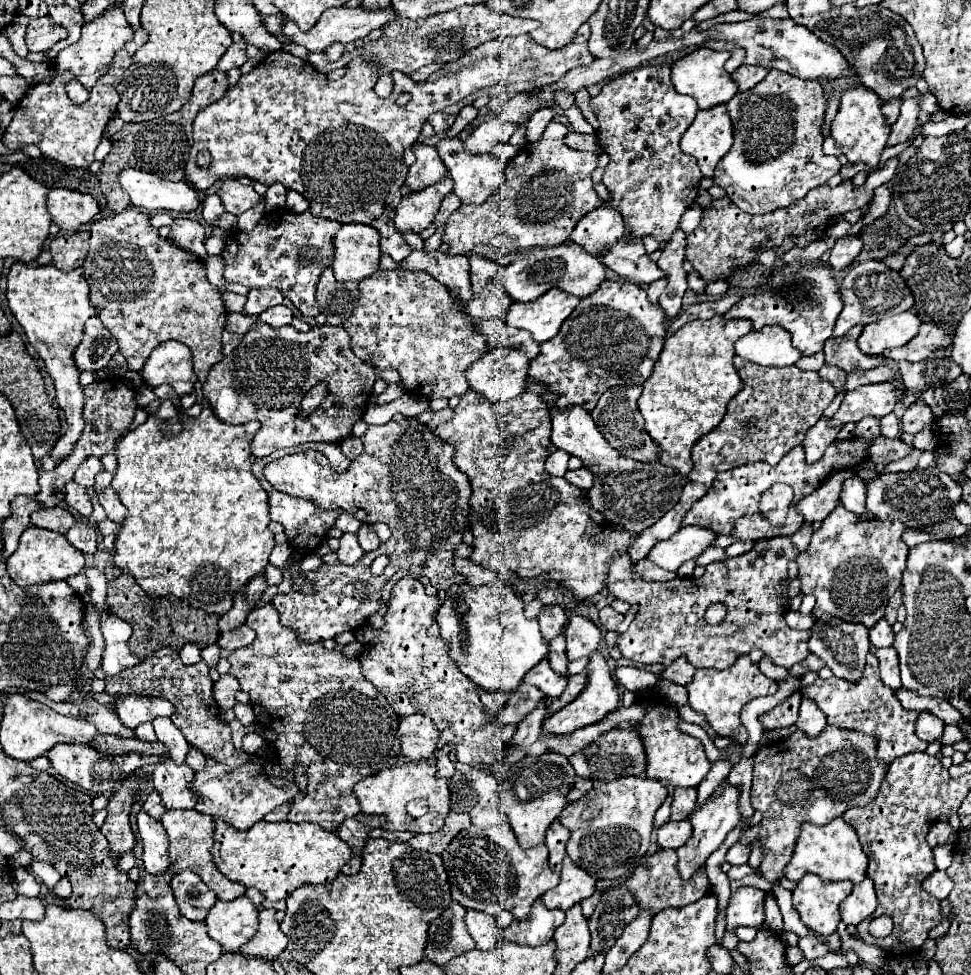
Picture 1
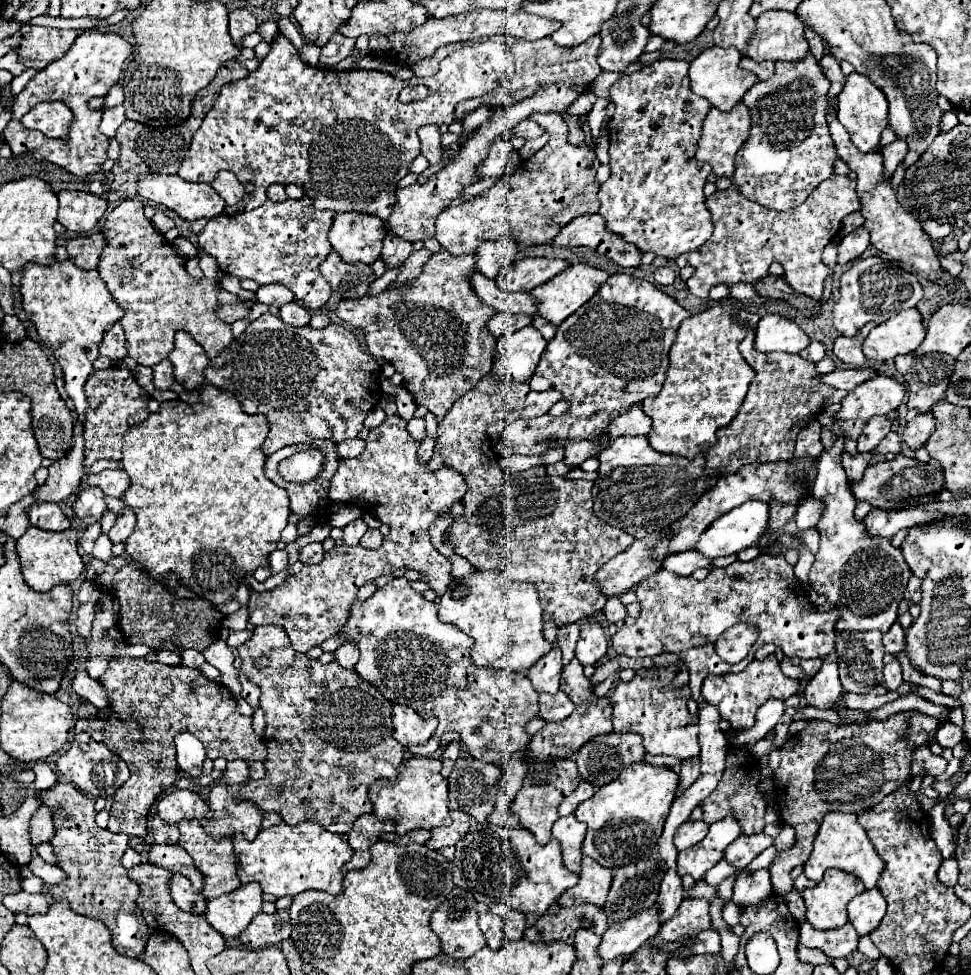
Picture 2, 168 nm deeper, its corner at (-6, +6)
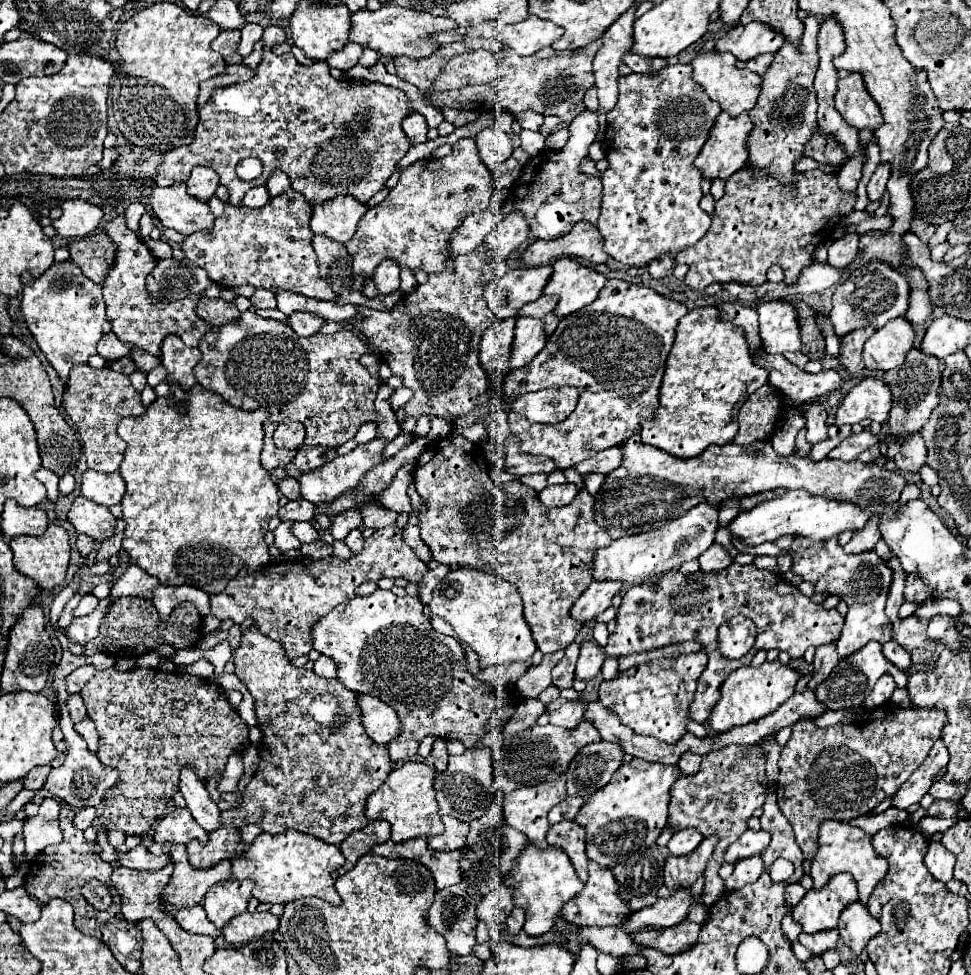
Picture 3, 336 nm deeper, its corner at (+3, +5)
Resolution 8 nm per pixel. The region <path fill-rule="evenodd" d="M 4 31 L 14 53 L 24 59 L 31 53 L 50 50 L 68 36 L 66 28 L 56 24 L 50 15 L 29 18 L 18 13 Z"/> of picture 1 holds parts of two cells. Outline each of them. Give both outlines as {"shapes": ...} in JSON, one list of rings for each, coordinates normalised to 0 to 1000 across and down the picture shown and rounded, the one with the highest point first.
{"shapes":[[[[19,13],[14,17],[14,22],[10,24],[10,28],[4,30],[5,37],[10,41],[14,54],[25,61],[28,61],[28,57],[32,55],[26,43],[26,34],[30,19],[26,14]]],[[[51,15],[32,17],[26,34],[26,43],[32,54],[51,51],[70,37],[68,29],[61,27]]]]}

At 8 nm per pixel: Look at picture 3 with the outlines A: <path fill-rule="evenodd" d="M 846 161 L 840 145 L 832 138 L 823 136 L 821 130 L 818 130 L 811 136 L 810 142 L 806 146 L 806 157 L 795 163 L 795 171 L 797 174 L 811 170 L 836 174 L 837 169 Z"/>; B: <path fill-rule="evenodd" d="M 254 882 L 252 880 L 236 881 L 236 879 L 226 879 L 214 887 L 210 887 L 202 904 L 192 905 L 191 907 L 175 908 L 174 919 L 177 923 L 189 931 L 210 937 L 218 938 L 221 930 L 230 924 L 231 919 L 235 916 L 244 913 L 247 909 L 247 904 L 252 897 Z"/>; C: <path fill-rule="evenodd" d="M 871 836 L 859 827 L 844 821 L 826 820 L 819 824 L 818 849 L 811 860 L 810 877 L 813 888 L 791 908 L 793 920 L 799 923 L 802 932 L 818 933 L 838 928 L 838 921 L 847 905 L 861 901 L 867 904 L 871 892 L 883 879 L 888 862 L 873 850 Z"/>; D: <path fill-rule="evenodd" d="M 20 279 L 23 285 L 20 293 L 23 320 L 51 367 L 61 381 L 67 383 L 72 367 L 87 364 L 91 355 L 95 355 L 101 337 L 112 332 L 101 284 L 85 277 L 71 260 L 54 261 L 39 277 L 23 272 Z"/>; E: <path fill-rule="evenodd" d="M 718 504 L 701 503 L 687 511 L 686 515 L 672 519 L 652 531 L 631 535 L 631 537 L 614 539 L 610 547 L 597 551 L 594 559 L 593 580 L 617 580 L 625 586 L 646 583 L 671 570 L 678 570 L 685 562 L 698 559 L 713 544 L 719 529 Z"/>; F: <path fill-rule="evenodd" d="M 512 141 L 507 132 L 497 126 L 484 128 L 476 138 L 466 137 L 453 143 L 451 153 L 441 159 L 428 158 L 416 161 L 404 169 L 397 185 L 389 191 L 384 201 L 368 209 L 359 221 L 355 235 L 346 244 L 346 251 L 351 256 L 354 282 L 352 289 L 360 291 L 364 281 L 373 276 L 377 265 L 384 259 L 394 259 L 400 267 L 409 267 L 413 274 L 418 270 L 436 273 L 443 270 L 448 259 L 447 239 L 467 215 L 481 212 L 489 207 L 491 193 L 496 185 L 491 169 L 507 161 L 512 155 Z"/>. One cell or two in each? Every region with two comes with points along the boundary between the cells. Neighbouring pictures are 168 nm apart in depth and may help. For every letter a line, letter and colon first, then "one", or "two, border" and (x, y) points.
A: two, border (806, 157), (808, 156), (822, 163), (829, 163), (836, 169)
B: two, border (202, 904), (206, 918), (220, 930)
C: two, border (813, 888), (823, 886), (838, 872), (847, 872), (856, 883), (858, 899)
D: one
E: one
F: two, border (476, 138), (478, 157), (490, 169)

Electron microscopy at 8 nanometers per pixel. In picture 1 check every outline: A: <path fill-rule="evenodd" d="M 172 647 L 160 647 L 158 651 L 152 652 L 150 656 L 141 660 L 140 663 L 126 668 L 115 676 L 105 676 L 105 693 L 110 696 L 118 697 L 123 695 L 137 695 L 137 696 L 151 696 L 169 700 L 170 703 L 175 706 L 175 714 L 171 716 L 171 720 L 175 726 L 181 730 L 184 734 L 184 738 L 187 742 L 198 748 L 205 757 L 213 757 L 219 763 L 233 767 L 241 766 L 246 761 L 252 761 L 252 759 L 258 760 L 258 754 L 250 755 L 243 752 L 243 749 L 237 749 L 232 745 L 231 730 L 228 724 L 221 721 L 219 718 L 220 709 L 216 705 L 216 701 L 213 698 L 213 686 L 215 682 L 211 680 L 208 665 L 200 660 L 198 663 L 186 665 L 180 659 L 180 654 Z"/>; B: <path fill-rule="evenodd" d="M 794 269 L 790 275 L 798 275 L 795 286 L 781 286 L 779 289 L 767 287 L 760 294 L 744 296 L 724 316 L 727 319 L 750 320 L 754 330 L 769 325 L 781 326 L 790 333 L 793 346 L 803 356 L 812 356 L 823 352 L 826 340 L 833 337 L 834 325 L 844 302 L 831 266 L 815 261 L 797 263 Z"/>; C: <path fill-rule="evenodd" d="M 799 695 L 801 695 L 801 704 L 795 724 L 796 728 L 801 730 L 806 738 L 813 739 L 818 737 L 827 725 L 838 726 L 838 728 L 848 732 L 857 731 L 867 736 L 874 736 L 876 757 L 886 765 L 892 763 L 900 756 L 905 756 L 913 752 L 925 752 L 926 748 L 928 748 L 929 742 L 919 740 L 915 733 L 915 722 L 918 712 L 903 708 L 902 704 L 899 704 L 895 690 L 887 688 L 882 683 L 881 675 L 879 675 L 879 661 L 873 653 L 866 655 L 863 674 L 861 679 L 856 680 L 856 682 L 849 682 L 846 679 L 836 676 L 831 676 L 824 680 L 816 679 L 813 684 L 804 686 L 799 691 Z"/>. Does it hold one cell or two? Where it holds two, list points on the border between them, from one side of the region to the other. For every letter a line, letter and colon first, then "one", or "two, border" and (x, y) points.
A: one
B: one
C: two, border (801, 697), (804, 696), (811, 699), (823, 713), (828, 724)

